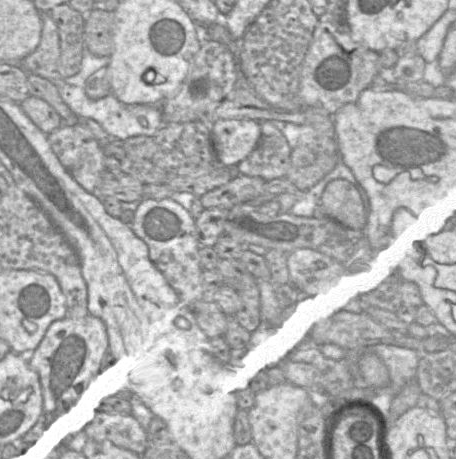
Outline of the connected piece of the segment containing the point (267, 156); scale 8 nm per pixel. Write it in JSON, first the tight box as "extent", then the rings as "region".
{"extent":[237,121,293,184],"region":[[[271,121],[260,123],[262,138],[258,146],[237,168],[243,176],[262,179],[266,184],[289,181],[293,169],[293,150],[285,135]]]}

